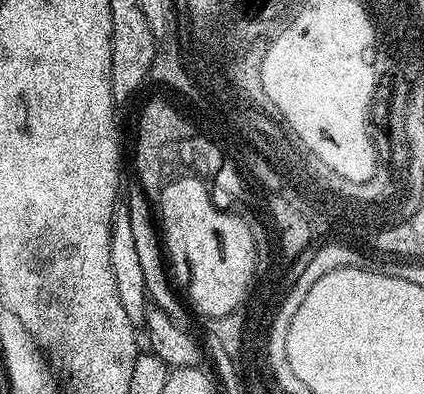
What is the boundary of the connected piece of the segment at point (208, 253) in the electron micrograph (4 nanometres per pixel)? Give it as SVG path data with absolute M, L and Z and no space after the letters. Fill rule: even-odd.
M187 176L173 179L160 193L156 206L162 209L160 234L164 239L164 250L168 255L172 274L180 276L182 282L188 284L188 302L195 311L209 310L207 319L224 316L222 310L230 310L234 302L242 298L242 290L250 283L250 266L254 266L254 246L250 246L250 234L246 234L246 226L242 222L234 222L234 218L226 218L226 214L218 214L218 210L210 210L210 202L206 194L202 194L202 185L192 182Z

